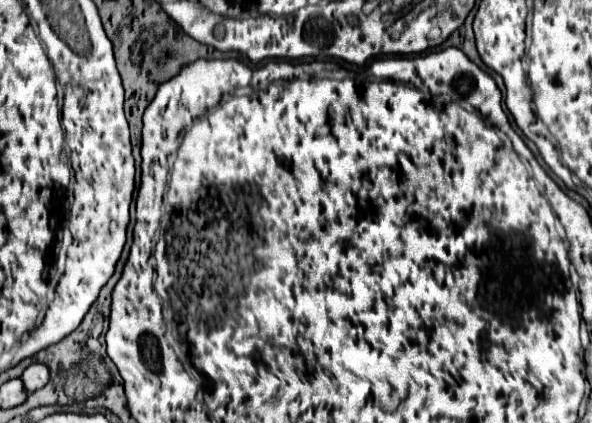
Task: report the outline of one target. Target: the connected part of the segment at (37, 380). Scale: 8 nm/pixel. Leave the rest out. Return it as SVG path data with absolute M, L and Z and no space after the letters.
M32 363L30 367L26 367L26 371L22 373L20 379L22 379L26 391L34 393L34 391L42 389L48 383L50 373L48 373L48 367L44 363Z

